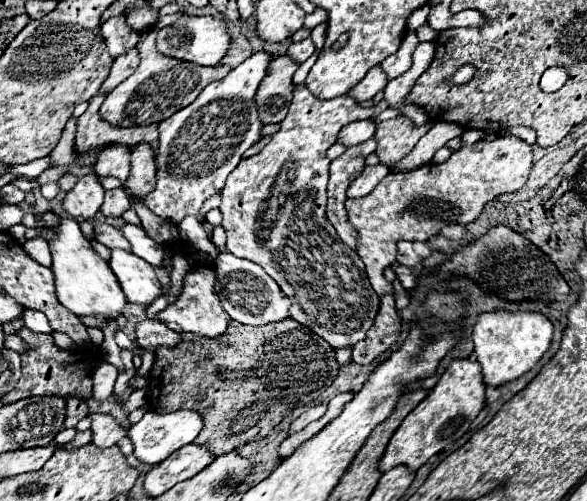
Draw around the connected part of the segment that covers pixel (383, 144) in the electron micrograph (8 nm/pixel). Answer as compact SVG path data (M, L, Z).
M405 116L379 122L377 132L375 132L375 138L377 138L375 152L379 156L379 162L385 166L393 166L401 158L405 158L413 150L413 146L419 142L419 138L427 134L429 126L433 124L415 126Z

